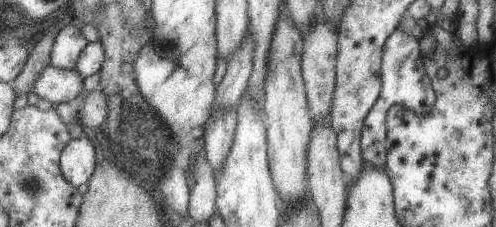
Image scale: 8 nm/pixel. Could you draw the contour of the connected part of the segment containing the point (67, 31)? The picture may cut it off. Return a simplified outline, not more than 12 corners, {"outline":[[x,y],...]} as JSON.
{"outline":[[70,22],[58,31],[49,64],[72,69],[87,40]]}

